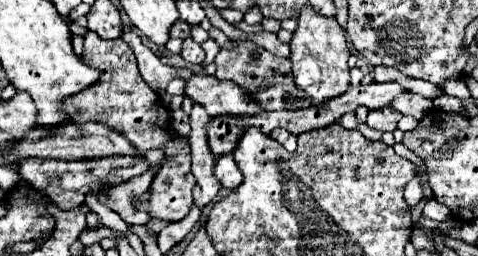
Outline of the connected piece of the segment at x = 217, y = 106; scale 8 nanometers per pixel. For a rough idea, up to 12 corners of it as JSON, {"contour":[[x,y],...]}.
{"contour":[[193,76],[185,94],[209,116],[259,114],[247,90],[215,76]]}

